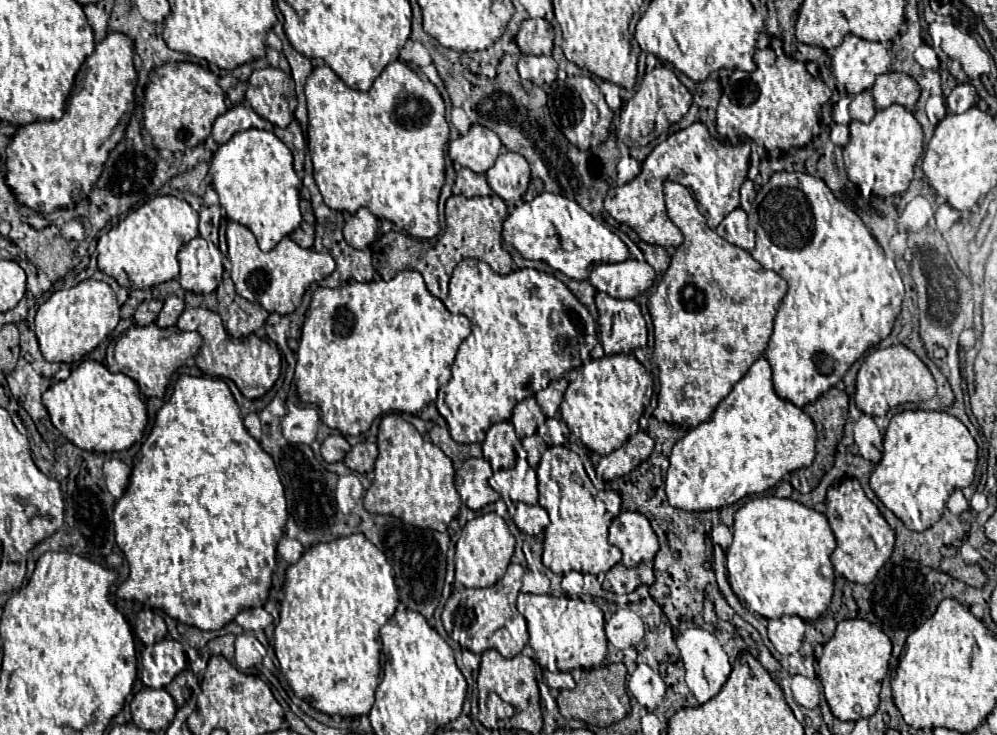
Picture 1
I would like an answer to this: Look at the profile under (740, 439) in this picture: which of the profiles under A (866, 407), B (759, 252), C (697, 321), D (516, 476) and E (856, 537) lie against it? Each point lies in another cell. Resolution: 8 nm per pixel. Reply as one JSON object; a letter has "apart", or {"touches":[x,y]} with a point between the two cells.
{"A":"apart","B":{"touches":[775,389]},"C":{"touches":[727,395]},"D":"apart","E":"apart"}

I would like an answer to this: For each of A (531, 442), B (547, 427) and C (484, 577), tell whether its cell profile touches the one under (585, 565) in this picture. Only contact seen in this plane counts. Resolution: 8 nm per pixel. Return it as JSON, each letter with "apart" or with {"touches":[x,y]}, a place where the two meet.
{"A":{"touches":[541,457]},"B":{"touches":[557,445]},"C":"apart"}

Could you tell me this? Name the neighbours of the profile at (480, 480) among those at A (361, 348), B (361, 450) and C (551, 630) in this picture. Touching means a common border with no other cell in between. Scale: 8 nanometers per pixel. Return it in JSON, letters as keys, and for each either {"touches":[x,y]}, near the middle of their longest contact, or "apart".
{"A":"apart","B":"apart","C":"apart"}

